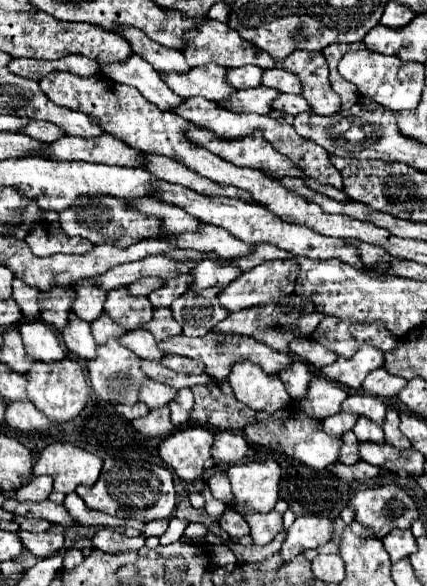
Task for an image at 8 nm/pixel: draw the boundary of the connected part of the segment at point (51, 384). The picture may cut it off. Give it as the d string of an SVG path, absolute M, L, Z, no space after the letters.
M67 355L61 361L53 361L53 363L35 361L33 367L25 373L25 377L27 377L27 397L29 397L29 401L43 415L47 415L51 421L71 421L73 417L77 417L81 413L81 409L87 403L89 387L87 387L85 375L83 375L83 367L71 355Z

